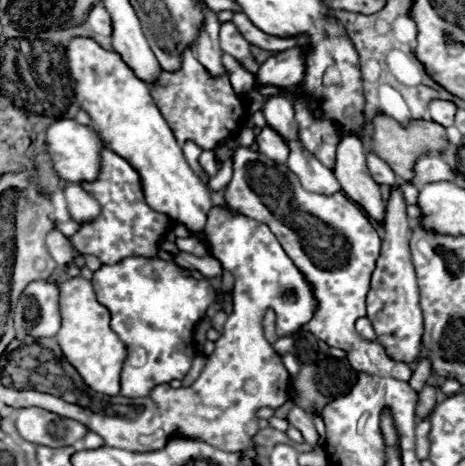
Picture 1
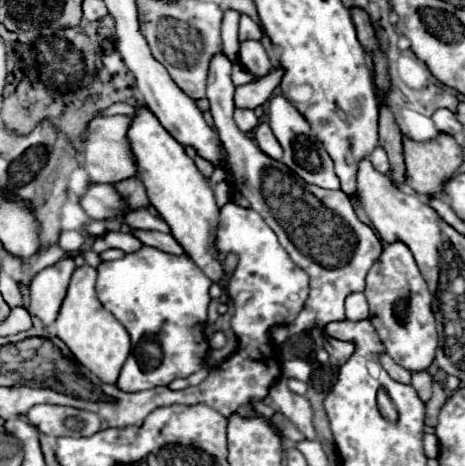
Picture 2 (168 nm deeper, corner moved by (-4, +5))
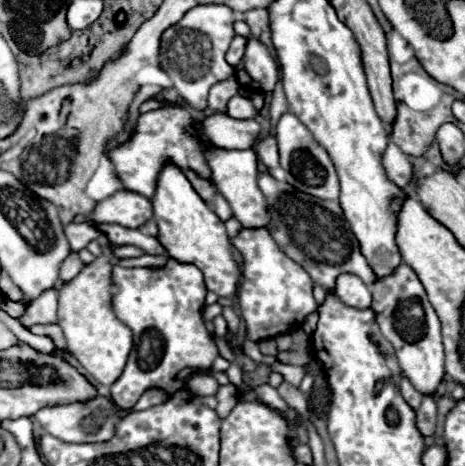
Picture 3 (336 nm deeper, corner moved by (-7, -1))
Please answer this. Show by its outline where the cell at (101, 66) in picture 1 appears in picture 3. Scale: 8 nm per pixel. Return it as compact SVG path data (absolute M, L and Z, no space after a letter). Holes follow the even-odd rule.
M171 162L163 166L157 178L157 190L151 198L153 210L159 226L159 240L167 248L167 256L179 262L195 264L203 276L207 290L215 292L217 296L233 296L237 292L239 282L239 268L231 256L231 242L225 232L225 224L219 216L207 206L207 202L195 192L183 170Z

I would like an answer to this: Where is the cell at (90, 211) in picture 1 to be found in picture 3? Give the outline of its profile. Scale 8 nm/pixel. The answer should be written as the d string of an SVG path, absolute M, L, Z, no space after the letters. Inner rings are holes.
M119 190L113 196L97 202L91 220L99 224L121 224L125 228L139 228L153 216L151 202L129 190Z

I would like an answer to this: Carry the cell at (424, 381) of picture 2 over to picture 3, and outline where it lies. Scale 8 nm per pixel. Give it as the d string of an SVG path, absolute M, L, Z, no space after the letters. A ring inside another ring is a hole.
M423 396L423 402L417 408L417 428L423 432L423 436L431 436L435 432L435 422L437 422L437 404L431 396Z

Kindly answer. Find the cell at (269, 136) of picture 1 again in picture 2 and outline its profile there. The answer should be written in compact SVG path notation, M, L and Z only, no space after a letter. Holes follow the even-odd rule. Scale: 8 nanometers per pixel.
M258 124L256 132L254 132L254 138L256 138L258 148L260 148L264 154L268 154L270 158L276 158L276 160L282 158L282 146L278 144L278 140L276 140L276 136L272 134L272 130L270 130L268 124Z

